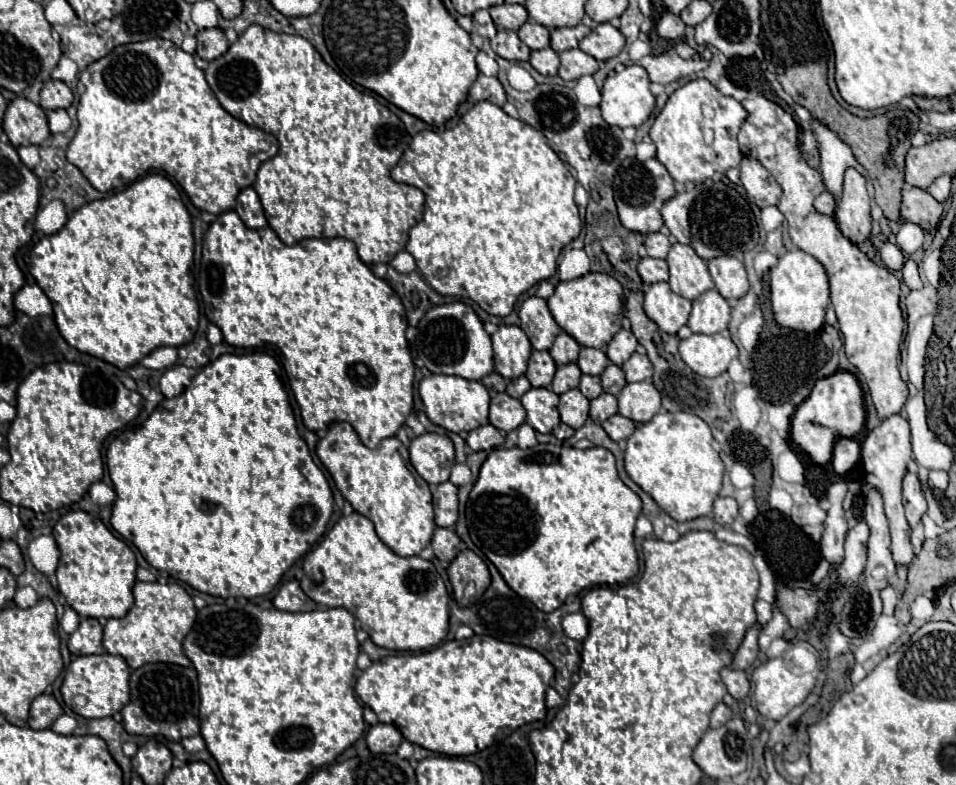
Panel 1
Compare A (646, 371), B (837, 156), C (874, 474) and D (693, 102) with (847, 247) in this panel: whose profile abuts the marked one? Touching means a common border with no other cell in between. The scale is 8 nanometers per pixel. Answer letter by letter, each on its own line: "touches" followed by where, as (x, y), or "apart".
A: apart
B: touches (822, 178)
C: touches (890, 415)
D: touches (740, 127)

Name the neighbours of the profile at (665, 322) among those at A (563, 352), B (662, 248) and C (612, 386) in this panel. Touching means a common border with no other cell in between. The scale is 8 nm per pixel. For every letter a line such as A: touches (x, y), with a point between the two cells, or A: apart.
A: apart
B: apart
C: apart

